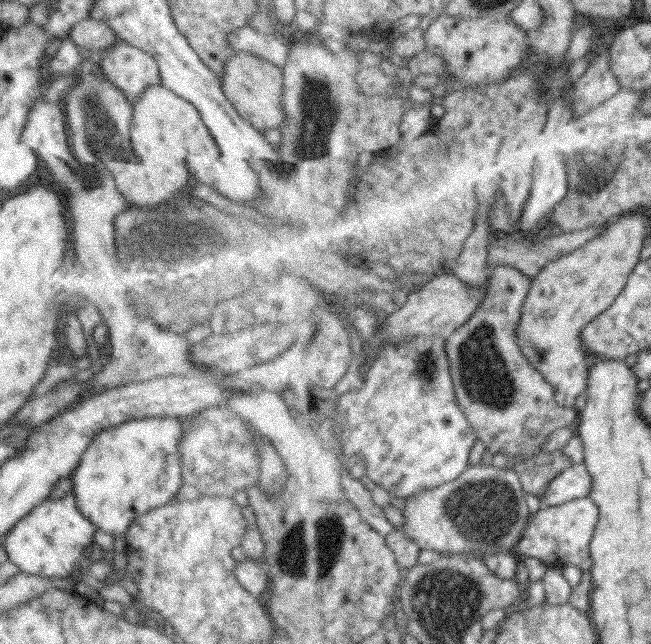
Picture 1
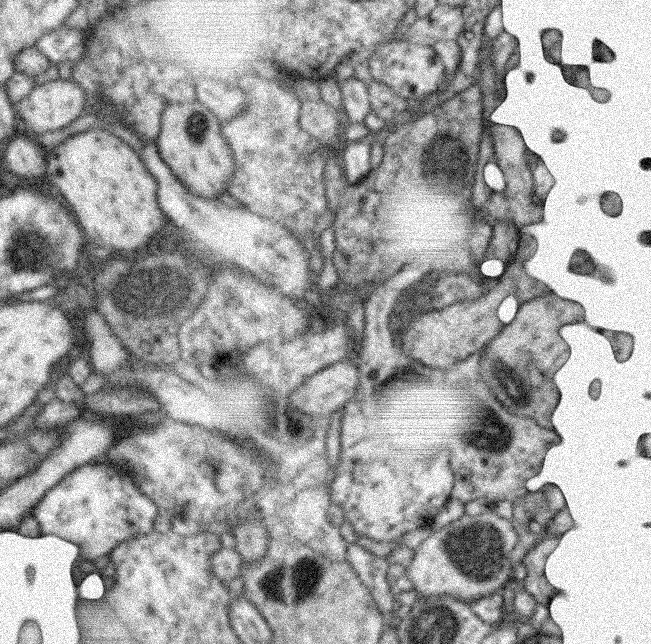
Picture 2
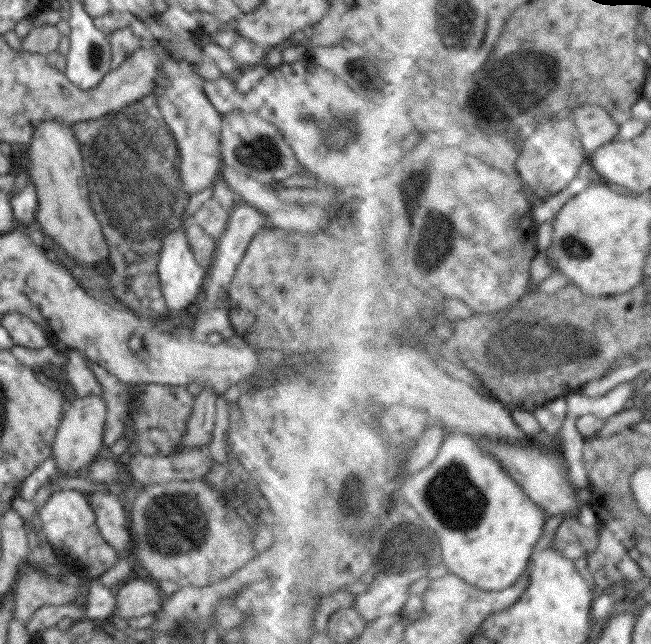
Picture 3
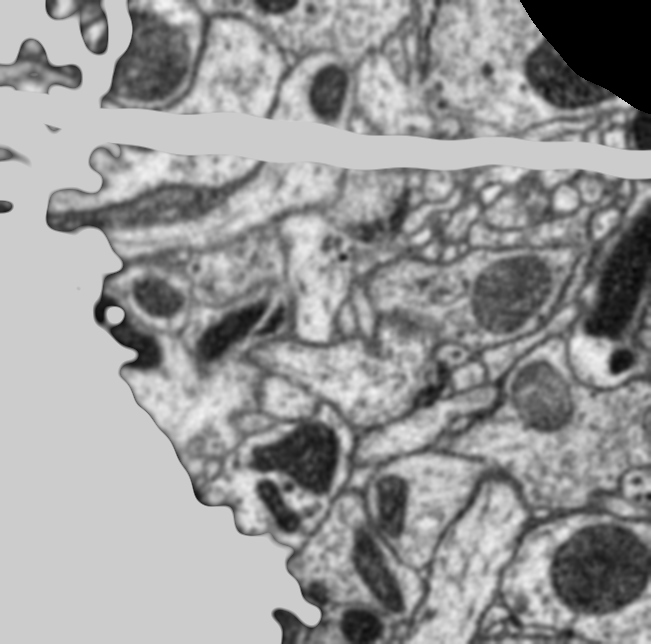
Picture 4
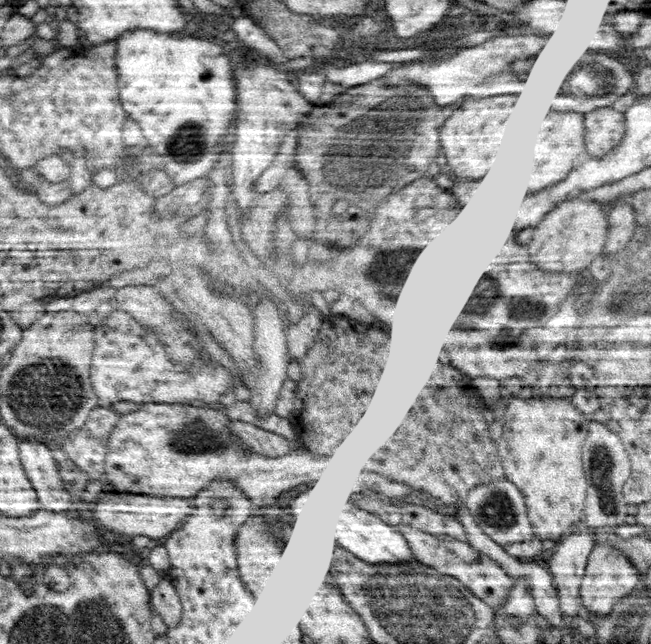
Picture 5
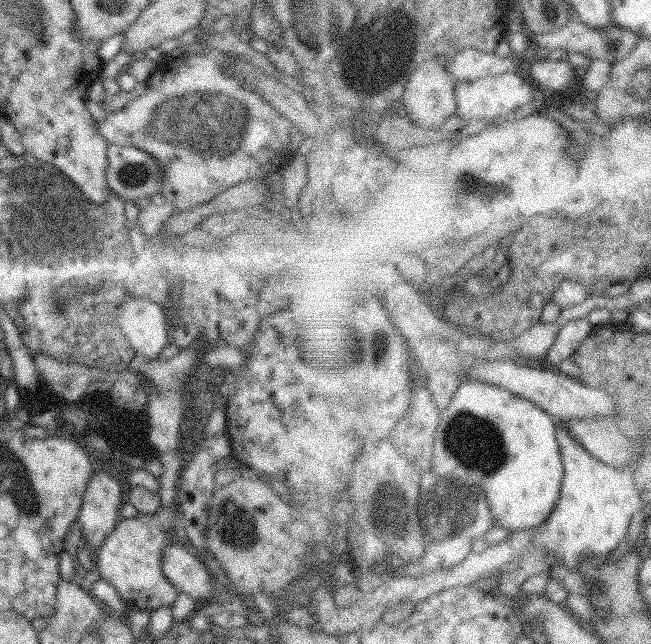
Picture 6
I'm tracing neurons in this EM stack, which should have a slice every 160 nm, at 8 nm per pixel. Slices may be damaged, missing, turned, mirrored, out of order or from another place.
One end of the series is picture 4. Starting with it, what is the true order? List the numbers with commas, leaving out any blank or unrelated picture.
4, 2, 1, 5, 3, 6

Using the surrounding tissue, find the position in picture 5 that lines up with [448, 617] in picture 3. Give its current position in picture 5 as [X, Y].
[83, 96]

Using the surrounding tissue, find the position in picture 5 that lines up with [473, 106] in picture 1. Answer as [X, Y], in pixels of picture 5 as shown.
[499, 456]

